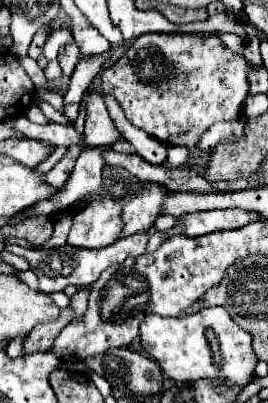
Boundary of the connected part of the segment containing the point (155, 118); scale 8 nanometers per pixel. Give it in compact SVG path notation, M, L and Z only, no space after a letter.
M143 34L139 36L113 66L101 74L103 94L111 94L123 108L129 122L149 136L189 150L189 162L197 164L203 154L197 150L201 134L219 120L235 120L241 114L243 100L249 94L247 60L243 56L225 56L221 40L203 40L203 34Z

